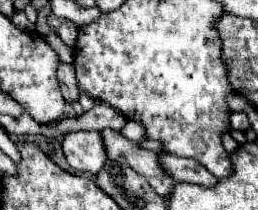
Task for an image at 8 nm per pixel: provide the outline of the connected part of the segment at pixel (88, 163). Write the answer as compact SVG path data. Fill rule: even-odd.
M98 131L68 133L64 137L62 151L68 165L76 171L88 171L96 175L106 163L106 151L102 147L102 137Z

